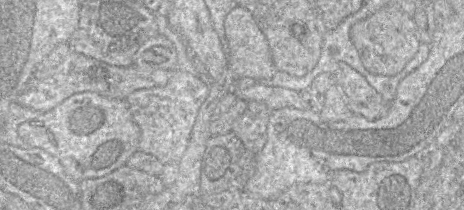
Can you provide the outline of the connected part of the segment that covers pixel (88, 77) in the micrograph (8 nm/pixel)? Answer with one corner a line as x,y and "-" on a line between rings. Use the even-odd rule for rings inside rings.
65,42
56,46
41,62
26,88
16,99
16,103
44,113
68,97
82,92
96,93
113,100
126,100
137,90
164,86
171,73
172,71
163,69
140,70
134,64
127,67
110,65
74,51
69,43

